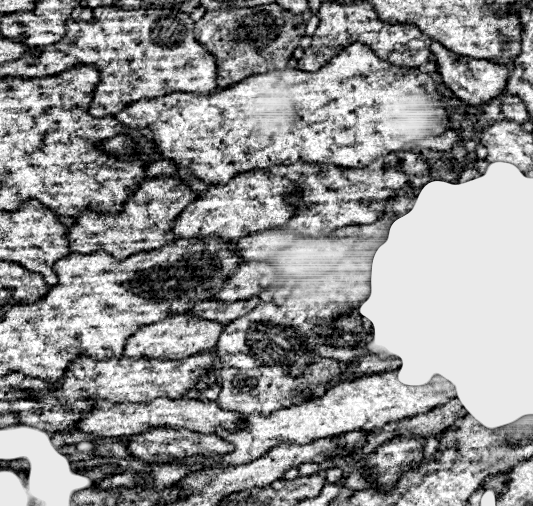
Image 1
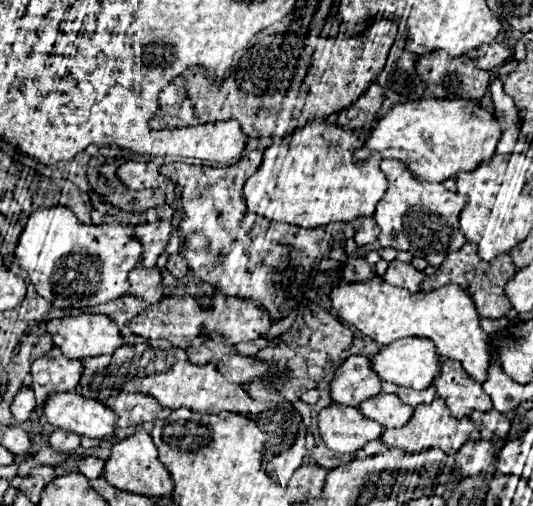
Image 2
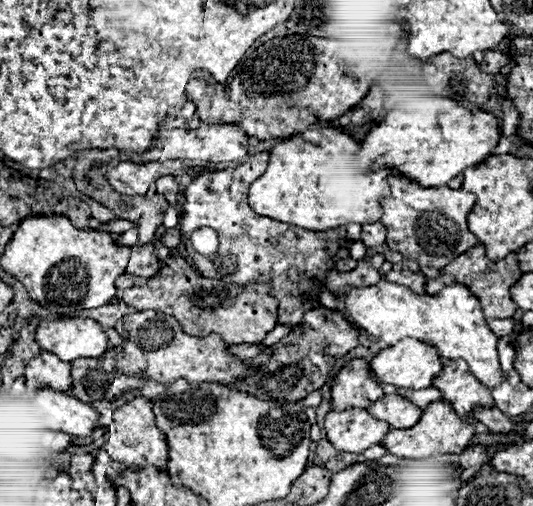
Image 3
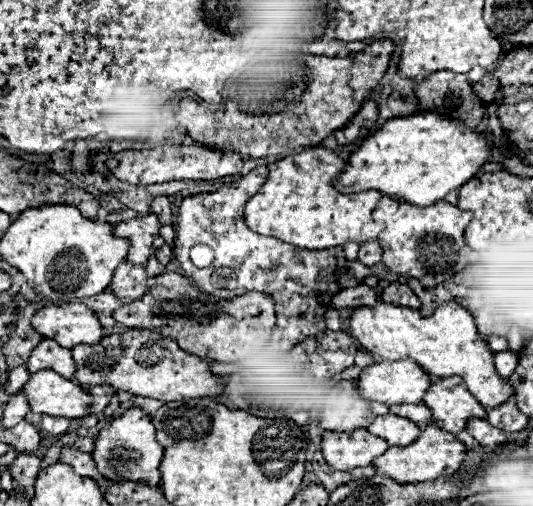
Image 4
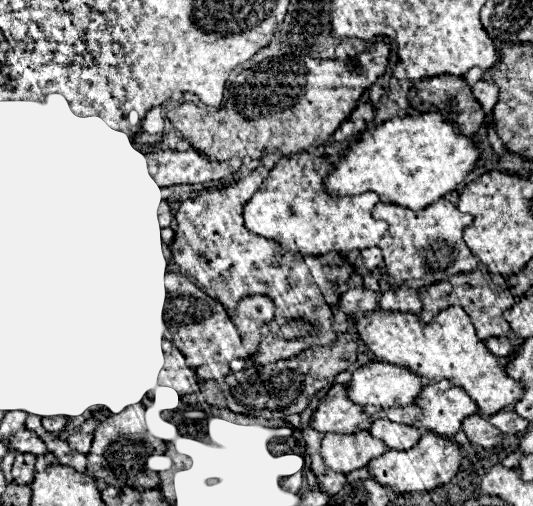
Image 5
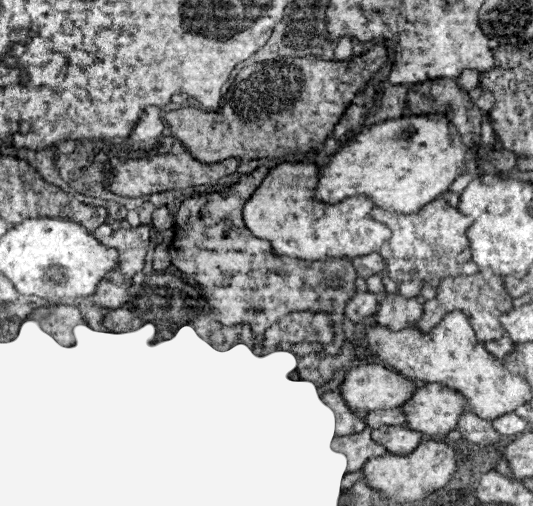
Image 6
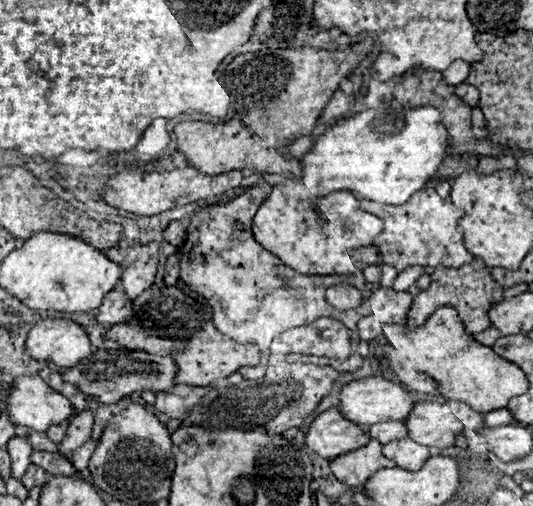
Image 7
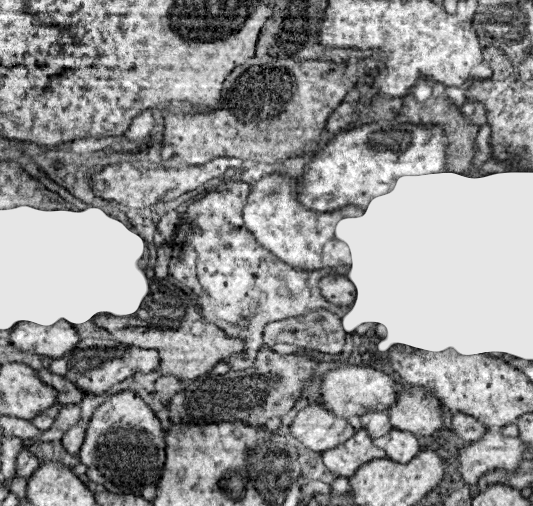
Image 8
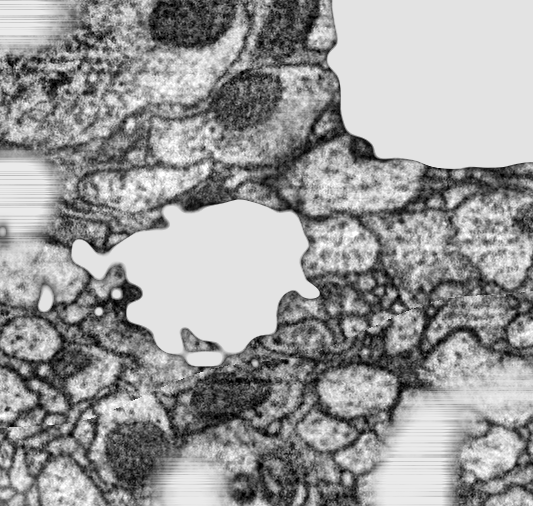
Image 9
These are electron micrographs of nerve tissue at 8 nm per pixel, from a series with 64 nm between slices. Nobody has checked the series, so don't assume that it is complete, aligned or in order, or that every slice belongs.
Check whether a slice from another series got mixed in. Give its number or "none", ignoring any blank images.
1

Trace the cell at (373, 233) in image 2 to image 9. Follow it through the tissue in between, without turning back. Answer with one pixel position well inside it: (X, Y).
(364, 283)

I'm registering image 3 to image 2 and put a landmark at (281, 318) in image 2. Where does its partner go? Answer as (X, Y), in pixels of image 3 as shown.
(288, 317)

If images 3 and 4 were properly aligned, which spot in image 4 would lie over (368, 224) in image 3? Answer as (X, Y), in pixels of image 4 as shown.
(365, 239)

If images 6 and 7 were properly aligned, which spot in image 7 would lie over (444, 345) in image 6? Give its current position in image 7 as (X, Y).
(435, 334)

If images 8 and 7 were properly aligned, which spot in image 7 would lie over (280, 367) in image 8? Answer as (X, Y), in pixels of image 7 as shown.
(289, 378)

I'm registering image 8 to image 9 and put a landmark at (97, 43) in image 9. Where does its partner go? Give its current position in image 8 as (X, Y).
(107, 40)

